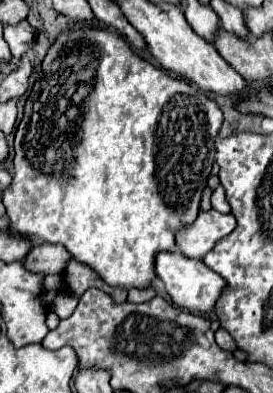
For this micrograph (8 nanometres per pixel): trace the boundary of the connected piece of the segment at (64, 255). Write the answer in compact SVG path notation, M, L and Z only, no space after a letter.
M41 242L41 244L35 244L31 248L31 252L25 256L23 260L23 266L29 270L29 272L39 272L43 276L47 274L59 274L63 270L63 264L69 260L69 252L59 246L59 244L47 244L47 242Z

